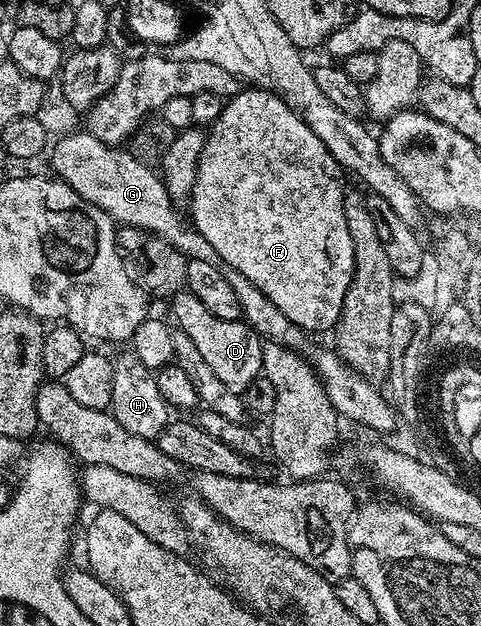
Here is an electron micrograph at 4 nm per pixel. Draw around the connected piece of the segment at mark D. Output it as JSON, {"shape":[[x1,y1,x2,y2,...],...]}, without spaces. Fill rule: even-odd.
{"shape":[[181,291,170,298,172,313,176,316,175,326,186,335,190,335,190,340,194,342,194,347,198,347,198,352,202,354,202,359,206,359,206,364,230,391,243,394,244,389,250,382,261,376,264,367,264,346,259,333,255,333,249,327,248,322,241,319,231,321,222,319,208,310,194,294]]}

